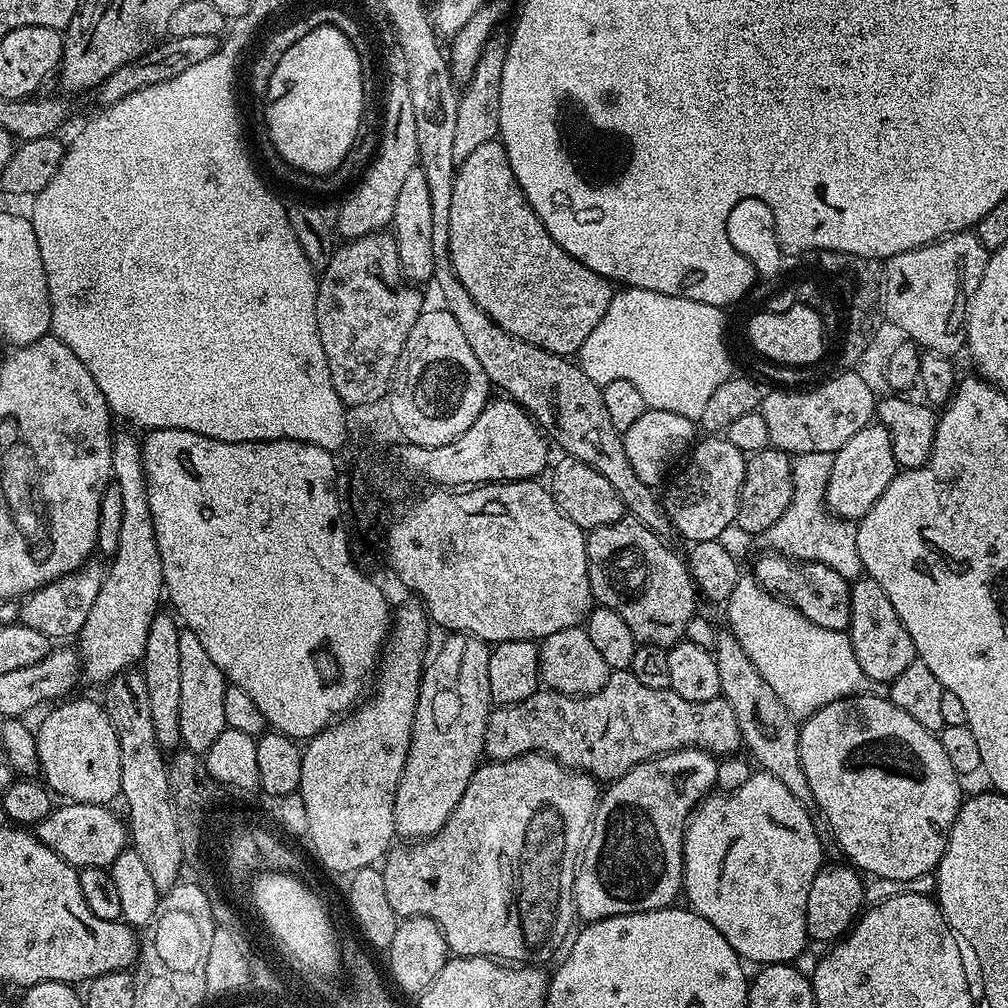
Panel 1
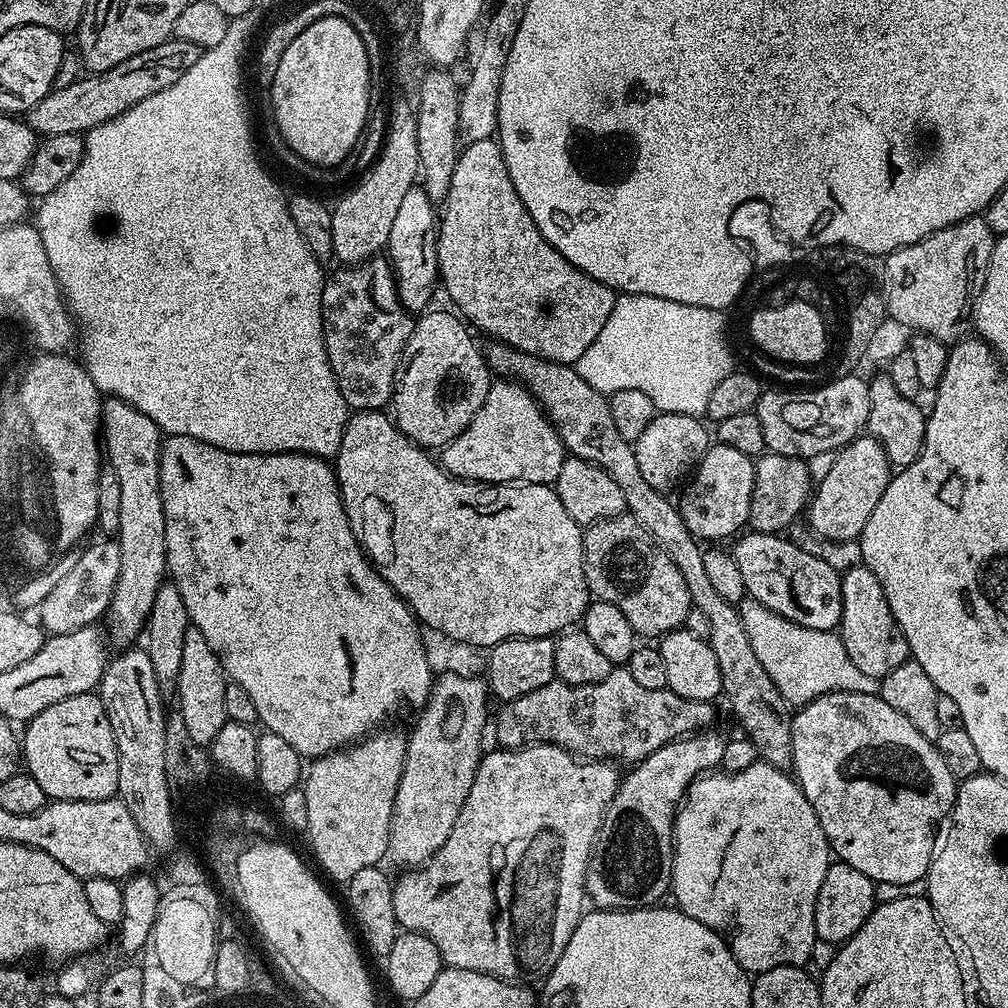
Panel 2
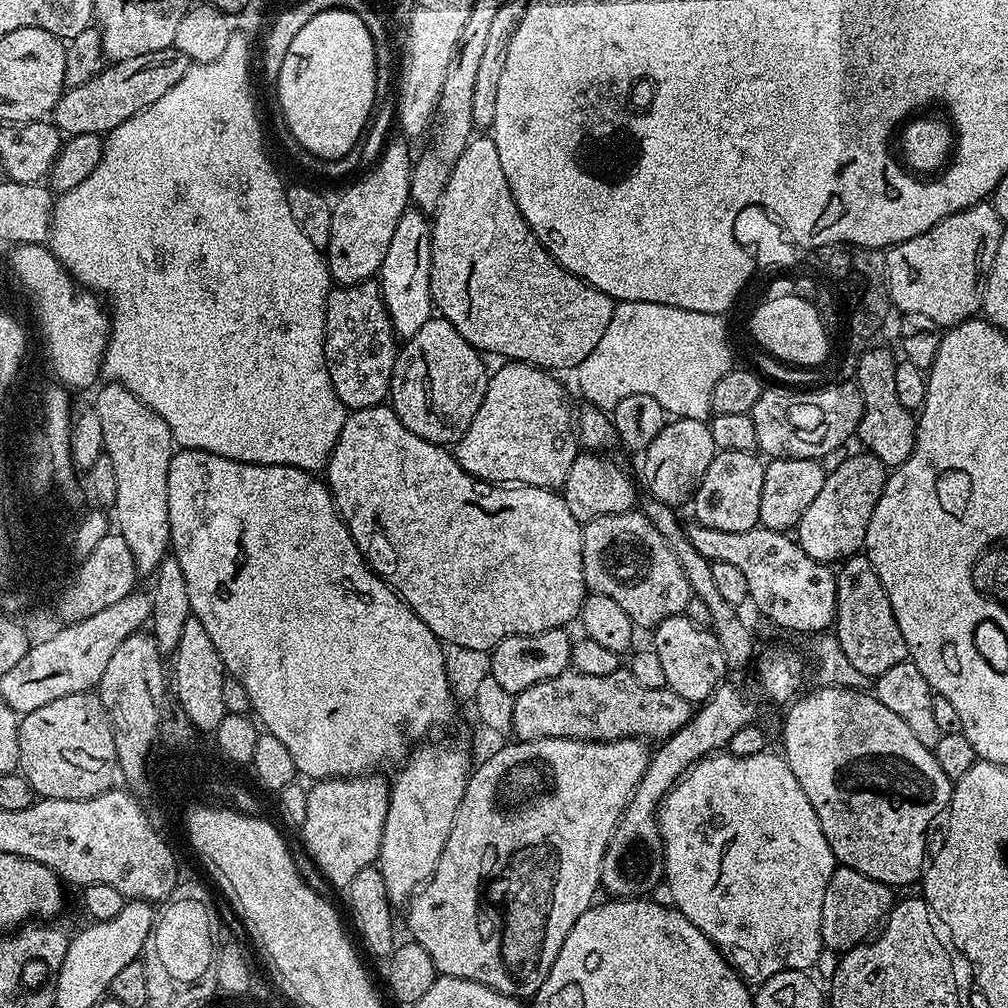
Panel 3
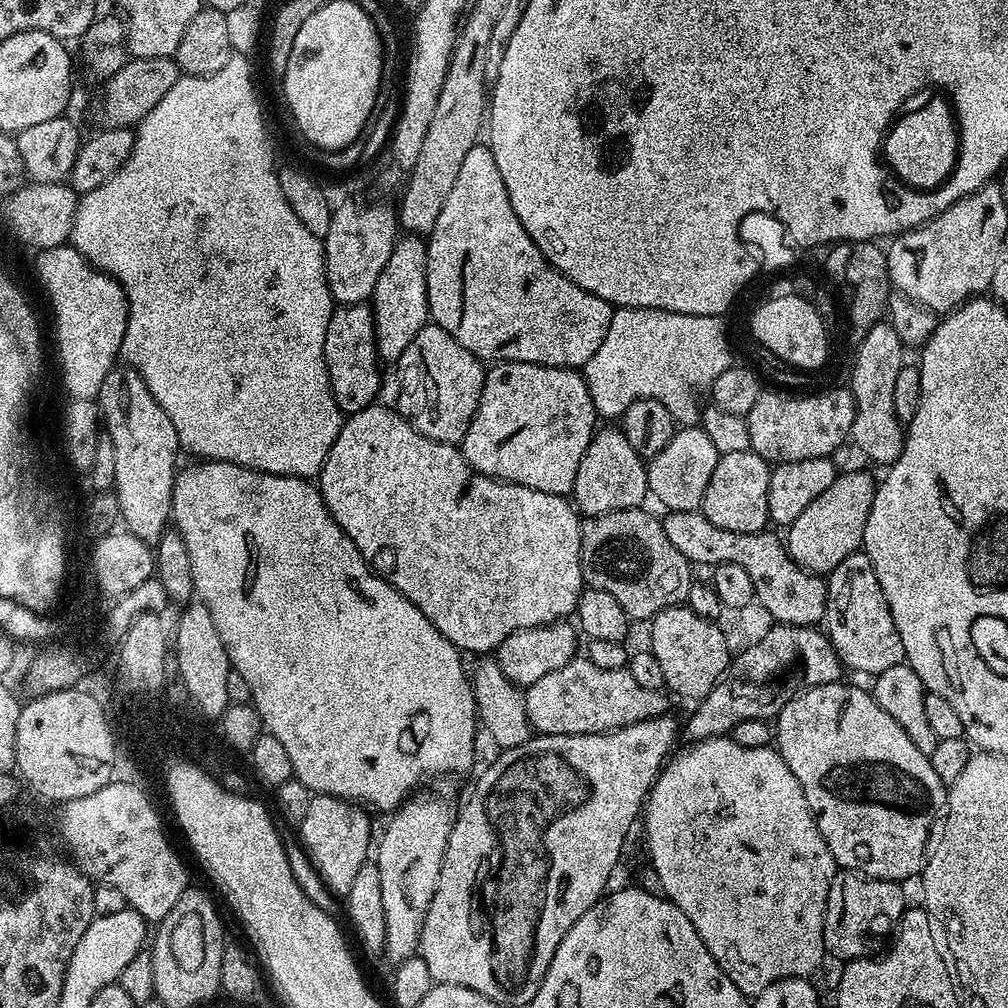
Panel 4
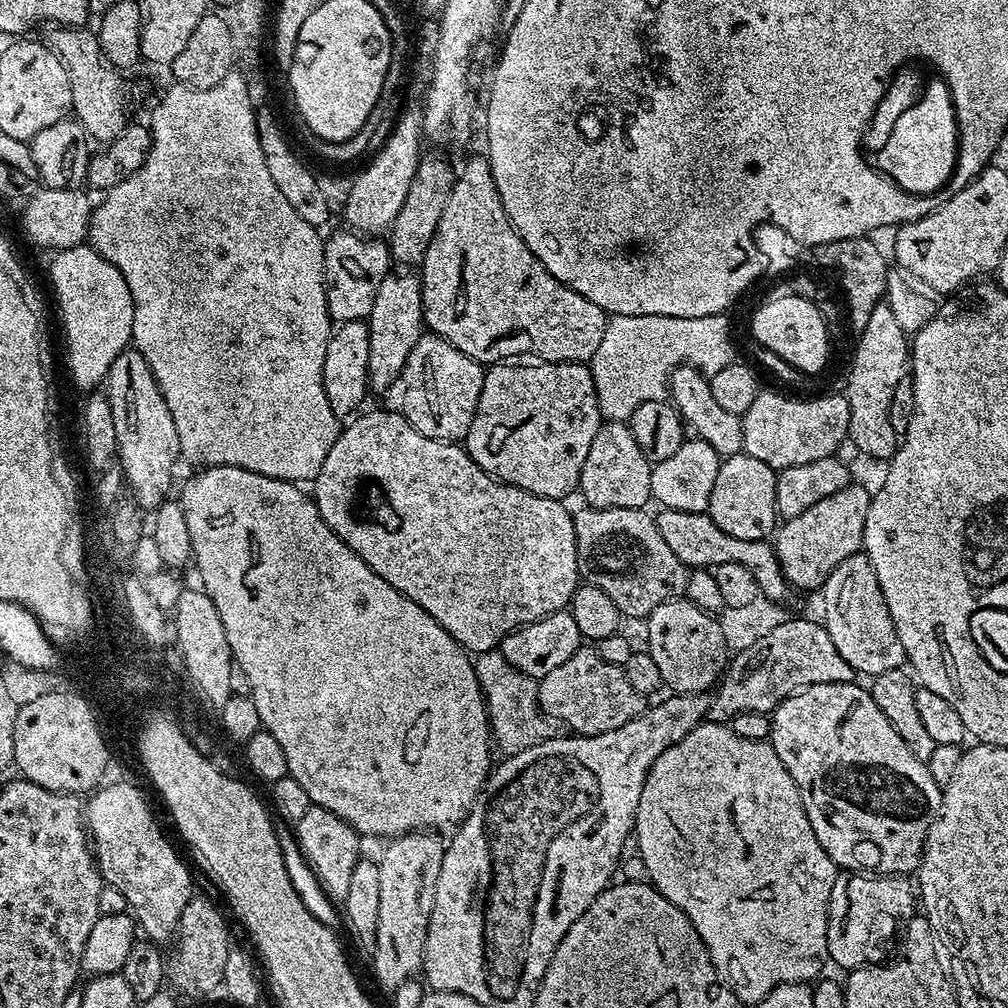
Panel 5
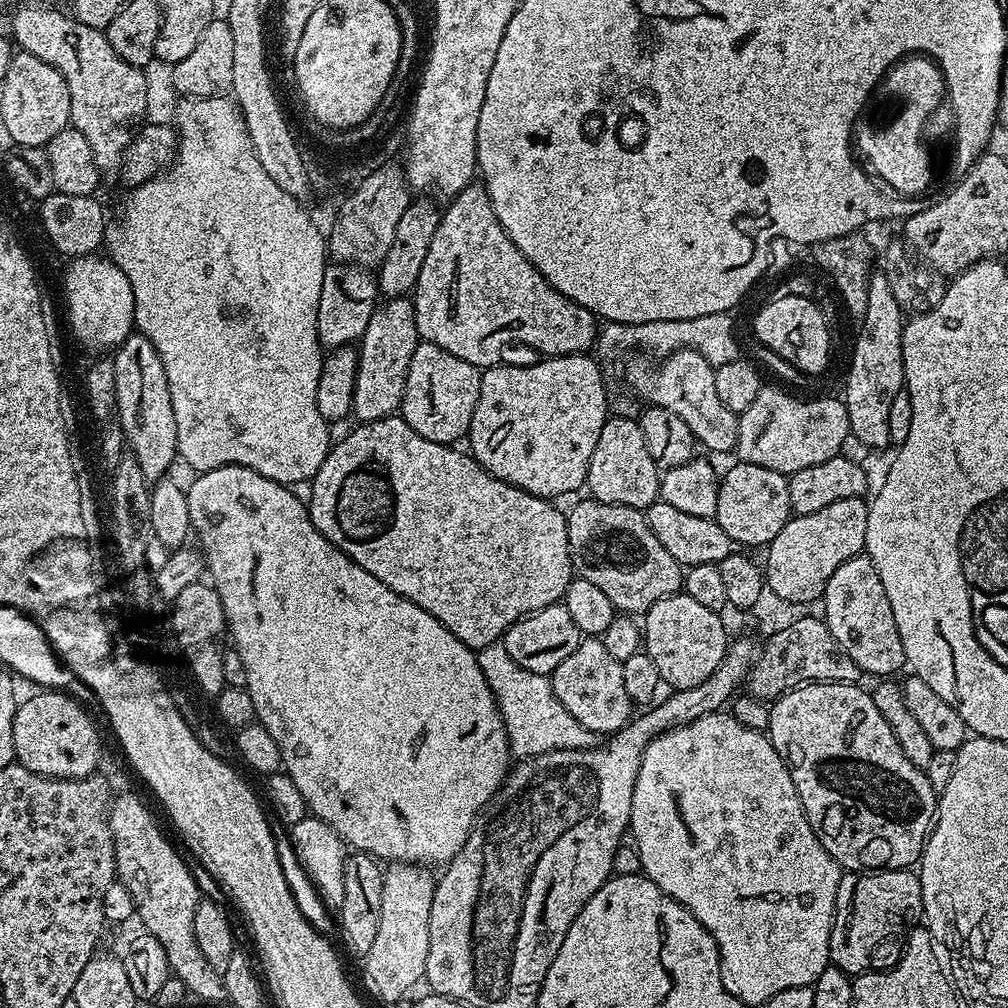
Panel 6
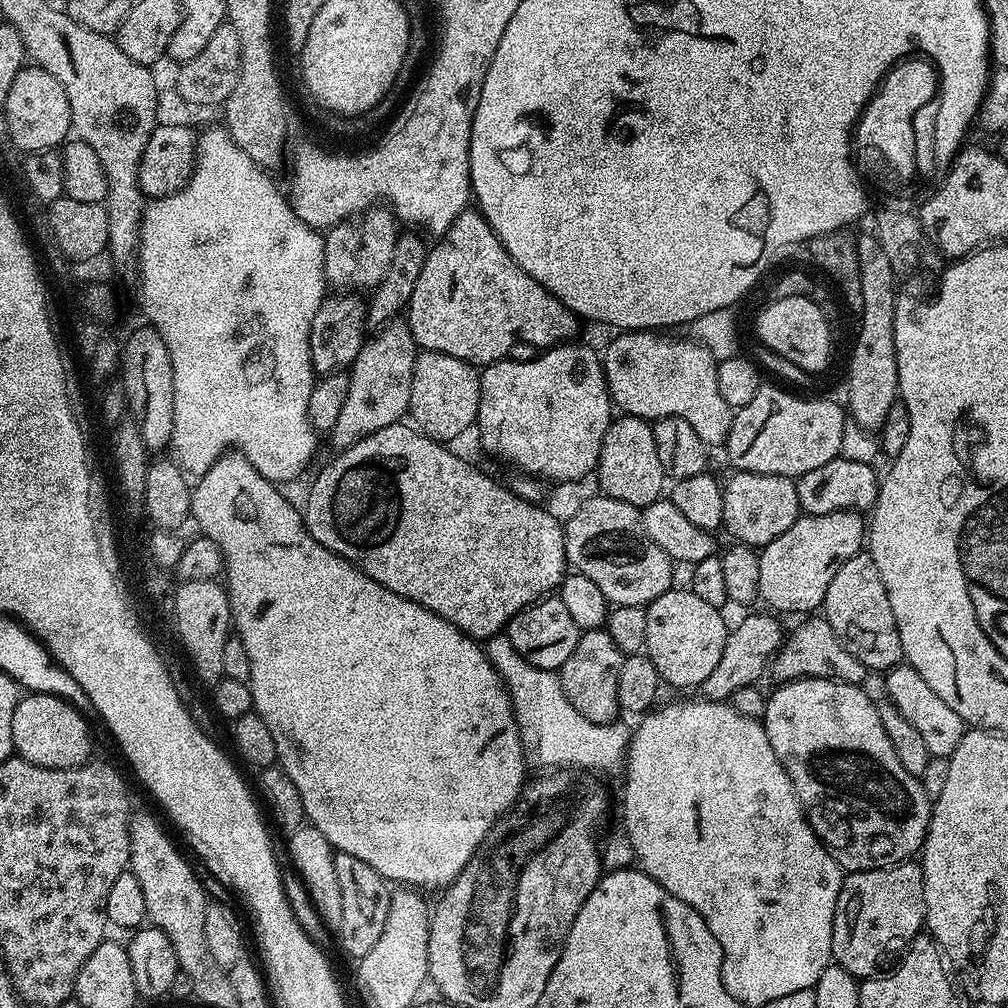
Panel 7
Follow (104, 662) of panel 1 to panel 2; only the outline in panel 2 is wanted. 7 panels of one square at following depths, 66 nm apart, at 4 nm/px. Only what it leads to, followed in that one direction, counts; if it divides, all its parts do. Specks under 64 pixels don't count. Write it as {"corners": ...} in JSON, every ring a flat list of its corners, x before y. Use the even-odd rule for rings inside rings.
{"corners":[[108,398,102,404,102,448,106,460,118,474,118,483,122,486,122,511,118,517,118,543,121,550,121,572,113,590,112,601,109,602,106,620,112,623,112,640,117,649,124,650,133,642,136,635,145,631,150,614,150,606,154,606,154,594,166,583,168,563,166,562,166,517,164,503,160,493,160,446,162,433,160,428,142,414,134,406,124,400]]}

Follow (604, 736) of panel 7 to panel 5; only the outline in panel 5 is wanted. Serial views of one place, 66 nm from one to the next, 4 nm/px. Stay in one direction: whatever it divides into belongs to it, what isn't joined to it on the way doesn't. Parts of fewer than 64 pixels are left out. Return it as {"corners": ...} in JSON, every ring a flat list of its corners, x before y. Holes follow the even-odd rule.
{"corners":[[499,650,475,653,472,665,478,678,478,686,484,695,484,708,488,711,488,726,491,739,504,756,513,756,553,735,553,725,540,711,536,697,537,681,522,674],[552,727,552,728,551,728],[500,747,500,748,499,748]]}

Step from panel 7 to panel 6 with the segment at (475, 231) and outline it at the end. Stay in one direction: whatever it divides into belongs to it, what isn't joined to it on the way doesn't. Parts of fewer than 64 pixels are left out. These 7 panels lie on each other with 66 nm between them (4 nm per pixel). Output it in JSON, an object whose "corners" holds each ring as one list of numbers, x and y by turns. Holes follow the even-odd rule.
{"corners":[[483,183,467,184,458,195,451,197,449,204,452,205,448,209,443,209,438,230,434,230,426,262,422,262,422,274,418,274,411,297,412,305,416,307,416,325,421,341,438,346,454,354,454,358,462,358,462,362,475,364,481,370,499,365,500,355,511,344,525,344,544,358,587,353,588,347,598,340,597,317,550,286,548,279,526,259,522,250,514,246,494,214]]}

